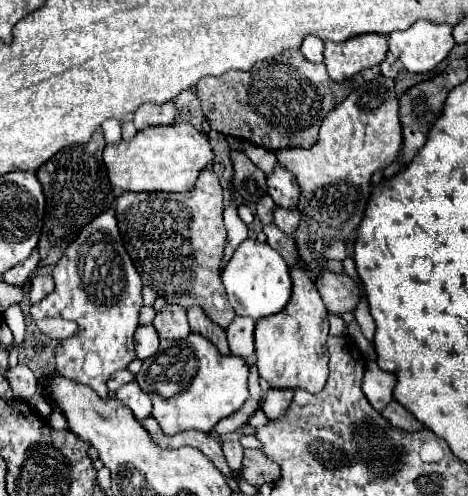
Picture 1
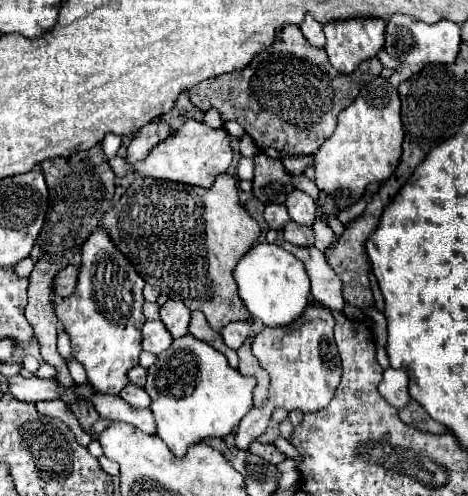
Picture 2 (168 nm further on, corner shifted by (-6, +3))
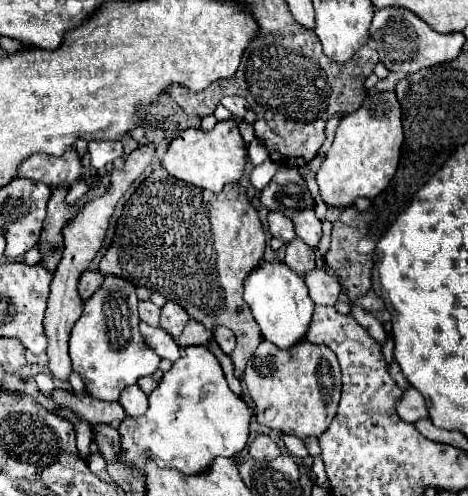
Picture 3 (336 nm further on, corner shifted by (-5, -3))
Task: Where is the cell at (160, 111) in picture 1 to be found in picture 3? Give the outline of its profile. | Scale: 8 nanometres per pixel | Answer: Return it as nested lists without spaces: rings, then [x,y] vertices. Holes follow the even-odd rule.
[[[141,146],[141,148],[133,150],[125,160],[125,168],[111,172],[109,190],[103,196],[97,196],[91,202],[87,202],[83,206],[83,210],[63,228],[65,250],[63,250],[63,256],[57,264],[55,278],[51,282],[51,294],[49,294],[49,300],[47,300],[47,314],[45,314],[45,332],[47,332],[47,338],[49,338],[49,346],[47,346],[49,370],[61,382],[67,382],[69,374],[71,374],[71,358],[69,358],[69,352],[67,352],[69,350],[69,334],[71,334],[71,328],[79,320],[81,310],[83,310],[83,298],[79,296],[77,282],[79,282],[81,274],[87,270],[89,262],[103,248],[105,234],[107,234],[107,228],[109,228],[109,218],[113,216],[113,210],[115,210],[117,202],[127,192],[127,188],[141,176],[141,172],[151,164],[153,152],[155,152],[153,146]]]

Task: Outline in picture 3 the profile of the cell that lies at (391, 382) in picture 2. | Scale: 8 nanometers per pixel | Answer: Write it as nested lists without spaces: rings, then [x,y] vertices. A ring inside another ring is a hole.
[[[409,388],[409,390],[403,392],[401,402],[397,402],[397,414],[405,422],[417,422],[417,420],[423,420],[423,418],[429,416],[425,400],[415,388]]]

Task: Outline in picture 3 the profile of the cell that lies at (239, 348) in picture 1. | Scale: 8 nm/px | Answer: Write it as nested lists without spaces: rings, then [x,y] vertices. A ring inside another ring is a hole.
[[[217,326],[217,328],[213,328],[213,336],[215,336],[215,342],[219,344],[219,348],[221,348],[225,354],[231,354],[231,352],[233,352],[235,336],[231,334],[229,328],[225,328],[225,326]]]

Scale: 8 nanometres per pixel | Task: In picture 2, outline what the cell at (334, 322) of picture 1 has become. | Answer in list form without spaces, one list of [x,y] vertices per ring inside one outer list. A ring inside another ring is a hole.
[[[290,242],[282,244],[288,252],[292,252],[296,258],[304,262],[304,268],[310,276],[310,292],[312,298],[322,302],[328,308],[334,308],[338,312],[344,310],[342,300],[342,282],[336,276],[336,272],[328,266],[324,252],[320,252],[316,246],[294,246]]]

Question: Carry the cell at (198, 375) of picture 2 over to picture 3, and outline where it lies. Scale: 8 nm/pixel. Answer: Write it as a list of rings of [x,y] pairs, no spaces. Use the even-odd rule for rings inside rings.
[[[187,346],[183,356],[173,364],[169,372],[165,372],[159,386],[149,394],[149,410],[139,418],[125,418],[121,422],[121,462],[139,474],[145,466],[145,460],[153,460],[159,468],[175,468],[187,476],[205,474],[217,456],[233,458],[245,448],[251,416],[253,410],[229,390],[219,360],[213,358],[213,354],[203,346]]]

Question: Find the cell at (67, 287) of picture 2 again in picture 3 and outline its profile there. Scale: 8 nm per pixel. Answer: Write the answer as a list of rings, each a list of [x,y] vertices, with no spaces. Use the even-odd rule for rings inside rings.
[[[85,272],[83,276],[81,276],[81,282],[79,282],[79,290],[81,290],[81,298],[91,298],[97,290],[99,290],[99,286],[103,284],[103,280],[105,280],[105,276],[101,274],[101,272]]]

